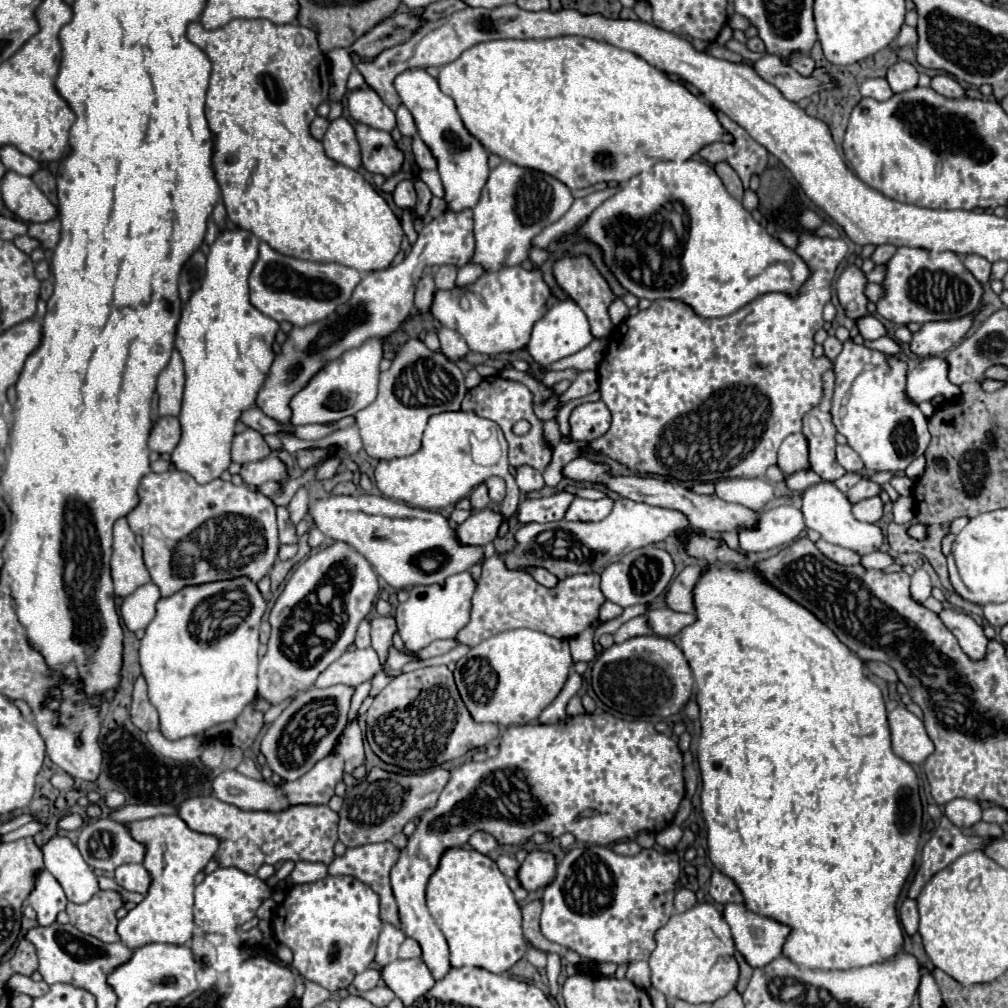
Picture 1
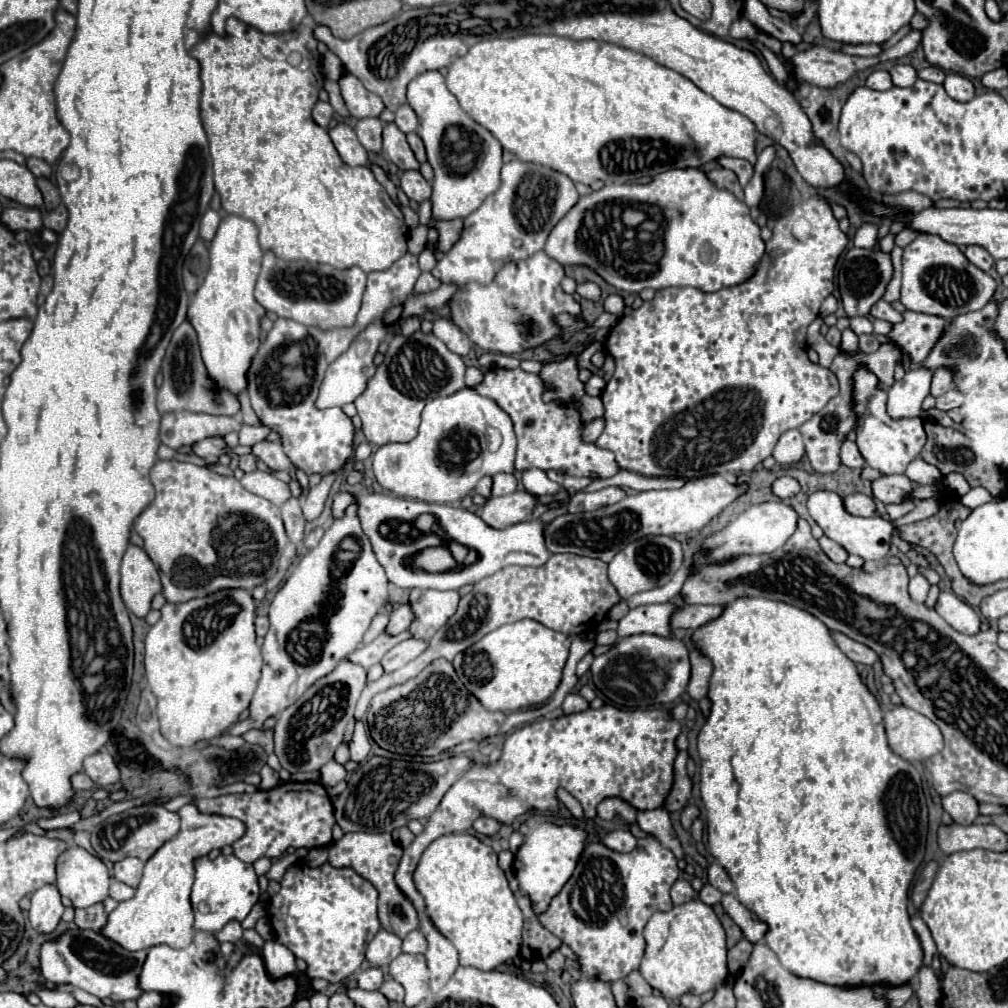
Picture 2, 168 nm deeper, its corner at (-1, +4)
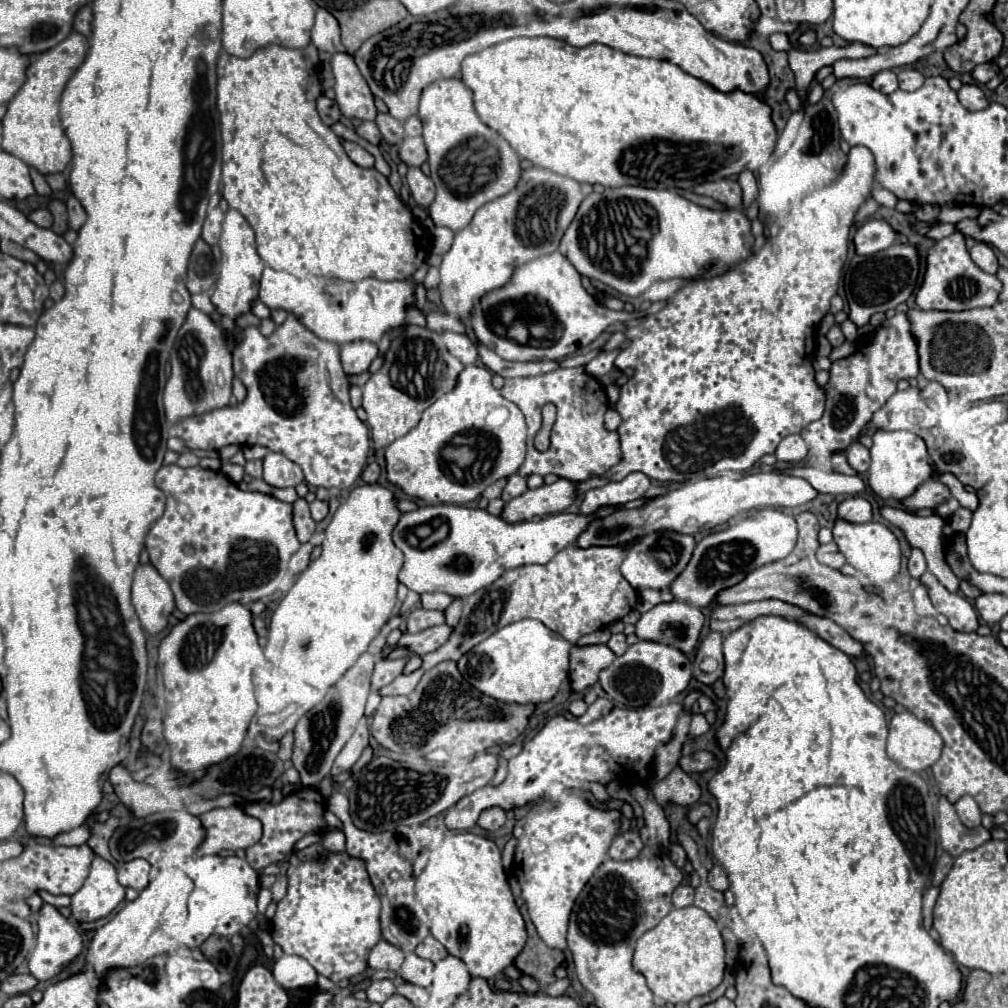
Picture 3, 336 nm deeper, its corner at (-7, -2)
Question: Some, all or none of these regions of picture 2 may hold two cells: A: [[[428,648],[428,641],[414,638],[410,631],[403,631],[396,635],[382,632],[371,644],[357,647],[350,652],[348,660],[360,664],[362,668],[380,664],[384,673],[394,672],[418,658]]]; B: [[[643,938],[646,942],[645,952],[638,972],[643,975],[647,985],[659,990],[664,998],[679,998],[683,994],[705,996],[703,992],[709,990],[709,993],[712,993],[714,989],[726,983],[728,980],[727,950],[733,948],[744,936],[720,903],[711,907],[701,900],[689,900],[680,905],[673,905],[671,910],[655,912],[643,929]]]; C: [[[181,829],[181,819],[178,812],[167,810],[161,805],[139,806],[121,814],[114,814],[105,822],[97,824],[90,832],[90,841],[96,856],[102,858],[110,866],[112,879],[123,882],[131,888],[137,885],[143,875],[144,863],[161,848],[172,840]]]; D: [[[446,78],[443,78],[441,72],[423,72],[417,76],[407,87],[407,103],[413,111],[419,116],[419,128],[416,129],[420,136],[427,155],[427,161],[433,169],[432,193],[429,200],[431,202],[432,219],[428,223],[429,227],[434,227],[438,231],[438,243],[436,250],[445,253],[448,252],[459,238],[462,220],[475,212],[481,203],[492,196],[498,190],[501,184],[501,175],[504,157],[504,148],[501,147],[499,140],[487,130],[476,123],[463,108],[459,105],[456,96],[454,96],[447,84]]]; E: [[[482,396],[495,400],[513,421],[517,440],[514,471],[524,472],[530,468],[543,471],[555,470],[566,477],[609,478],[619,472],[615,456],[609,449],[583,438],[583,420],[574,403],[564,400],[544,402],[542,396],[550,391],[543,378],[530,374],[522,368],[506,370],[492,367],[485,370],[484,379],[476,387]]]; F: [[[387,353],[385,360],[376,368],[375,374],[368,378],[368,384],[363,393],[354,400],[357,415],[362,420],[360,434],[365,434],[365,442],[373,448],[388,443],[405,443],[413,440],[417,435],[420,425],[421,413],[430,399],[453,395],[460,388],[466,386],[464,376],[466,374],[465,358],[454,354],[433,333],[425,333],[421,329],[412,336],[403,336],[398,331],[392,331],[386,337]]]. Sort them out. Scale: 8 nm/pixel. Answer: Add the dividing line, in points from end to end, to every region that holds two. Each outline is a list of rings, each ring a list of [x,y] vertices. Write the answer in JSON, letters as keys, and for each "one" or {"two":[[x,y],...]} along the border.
{"A":{"two":[[412,637],[401,640],[390,648],[380,658],[379,663]]},"B":{"two":[[714,907],[713,910],[724,929],[725,947],[727,949]]},"C":{"two":[[115,862],[123,857],[135,856],[143,863]]},"D":{"two":[[432,219],[450,220],[458,218],[461,221]]},"E":"one","F":"one"}

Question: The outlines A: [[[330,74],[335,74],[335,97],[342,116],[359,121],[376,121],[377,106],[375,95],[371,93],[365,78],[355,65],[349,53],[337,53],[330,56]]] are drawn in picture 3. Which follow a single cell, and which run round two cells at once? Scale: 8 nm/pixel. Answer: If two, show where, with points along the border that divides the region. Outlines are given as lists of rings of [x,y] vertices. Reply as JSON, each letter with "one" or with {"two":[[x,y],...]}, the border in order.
{"A":"one"}

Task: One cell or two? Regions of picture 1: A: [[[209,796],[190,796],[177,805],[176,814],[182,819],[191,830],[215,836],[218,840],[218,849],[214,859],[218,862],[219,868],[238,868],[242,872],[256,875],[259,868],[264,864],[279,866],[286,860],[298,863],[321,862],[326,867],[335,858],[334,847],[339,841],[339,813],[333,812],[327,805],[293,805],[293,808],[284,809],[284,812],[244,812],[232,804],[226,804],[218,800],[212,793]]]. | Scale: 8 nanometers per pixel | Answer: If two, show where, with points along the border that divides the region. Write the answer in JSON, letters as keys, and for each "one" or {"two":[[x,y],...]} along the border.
{"A":"one"}

